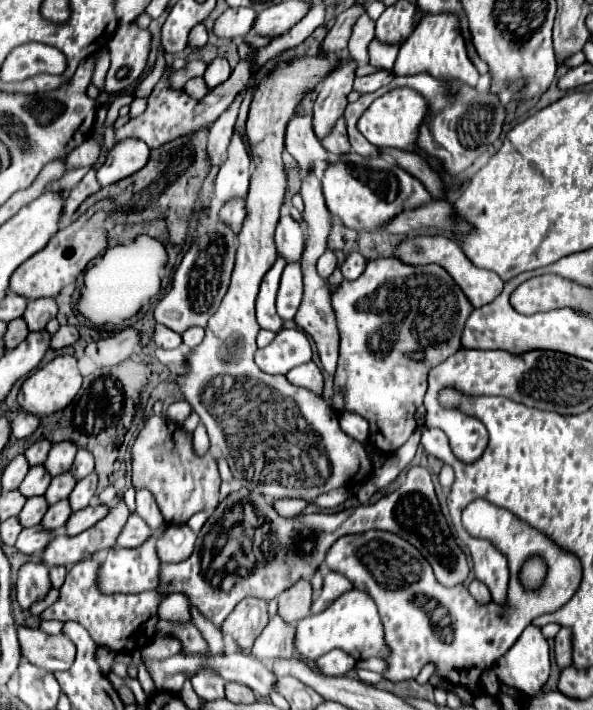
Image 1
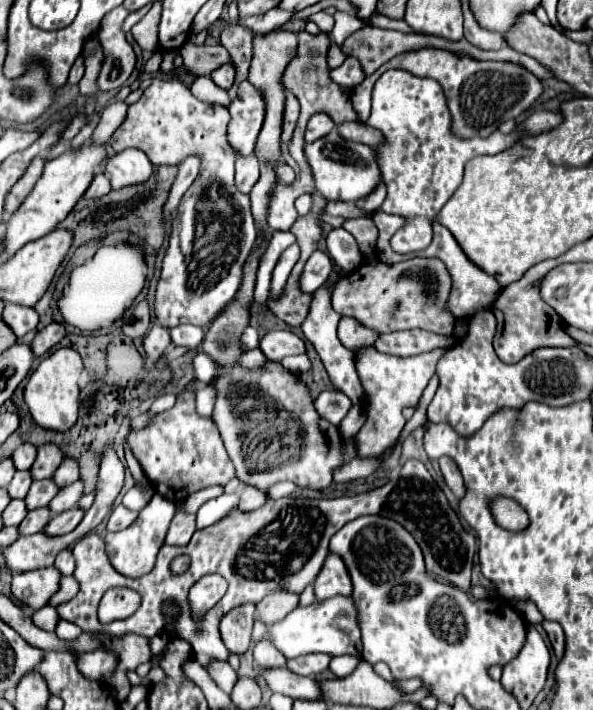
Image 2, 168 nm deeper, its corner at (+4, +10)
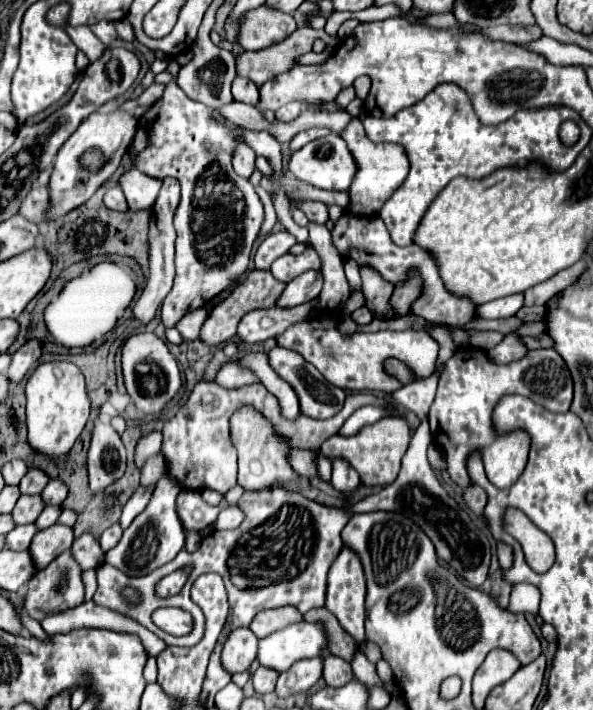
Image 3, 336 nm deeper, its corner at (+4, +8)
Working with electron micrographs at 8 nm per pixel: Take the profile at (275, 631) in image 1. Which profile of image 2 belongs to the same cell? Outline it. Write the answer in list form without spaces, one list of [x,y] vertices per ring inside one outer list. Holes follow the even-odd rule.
[[[262,639],[254,645],[254,663],[260,669],[276,669],[276,667],[286,667],[286,657],[282,657],[282,653],[278,653],[278,649],[270,645],[270,641]]]

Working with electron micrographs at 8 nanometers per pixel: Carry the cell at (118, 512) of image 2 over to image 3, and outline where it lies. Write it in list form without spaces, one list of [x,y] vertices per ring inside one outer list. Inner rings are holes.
[[[120,523],[110,525],[110,527],[102,533],[102,537],[100,537],[100,547],[102,547],[102,551],[112,549],[112,547],[120,541],[120,537],[122,537],[122,527],[120,527]]]

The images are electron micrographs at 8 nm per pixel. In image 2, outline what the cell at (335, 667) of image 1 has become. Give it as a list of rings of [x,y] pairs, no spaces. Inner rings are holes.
[[[310,653],[310,655],[302,655],[296,659],[290,659],[286,663],[286,667],[296,673],[296,675],[304,675],[304,677],[316,677],[320,675],[324,669],[328,669],[332,657],[326,657],[326,653]]]

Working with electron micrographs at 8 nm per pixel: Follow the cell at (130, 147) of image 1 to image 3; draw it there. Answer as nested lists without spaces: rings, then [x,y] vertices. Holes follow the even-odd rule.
[[[128,169],[122,173],[120,177],[120,187],[126,195],[126,201],[128,201],[128,207],[130,209],[148,209],[154,205],[156,197],[158,197],[158,191],[160,191],[160,185],[162,181],[160,179],[154,179],[154,177],[148,177],[144,173],[140,173],[138,169]]]

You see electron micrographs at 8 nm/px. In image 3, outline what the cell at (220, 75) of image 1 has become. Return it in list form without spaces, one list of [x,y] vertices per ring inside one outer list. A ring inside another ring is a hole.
[[[238,77],[238,79],[234,79],[232,95],[234,95],[236,101],[248,103],[248,105],[256,105],[256,101],[258,101],[258,85],[254,85],[250,79]]]

